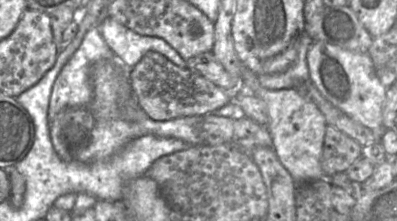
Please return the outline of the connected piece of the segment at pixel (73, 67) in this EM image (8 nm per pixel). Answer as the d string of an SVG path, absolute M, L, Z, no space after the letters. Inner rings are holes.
M91 28L86 33L79 48L67 61L56 78L49 101L48 121L50 127L50 137L57 154L65 161L74 160L69 152L61 132L60 112L67 107L88 107L94 96L93 70L96 63L107 61L116 67L121 67L121 63L104 41L99 28Z

